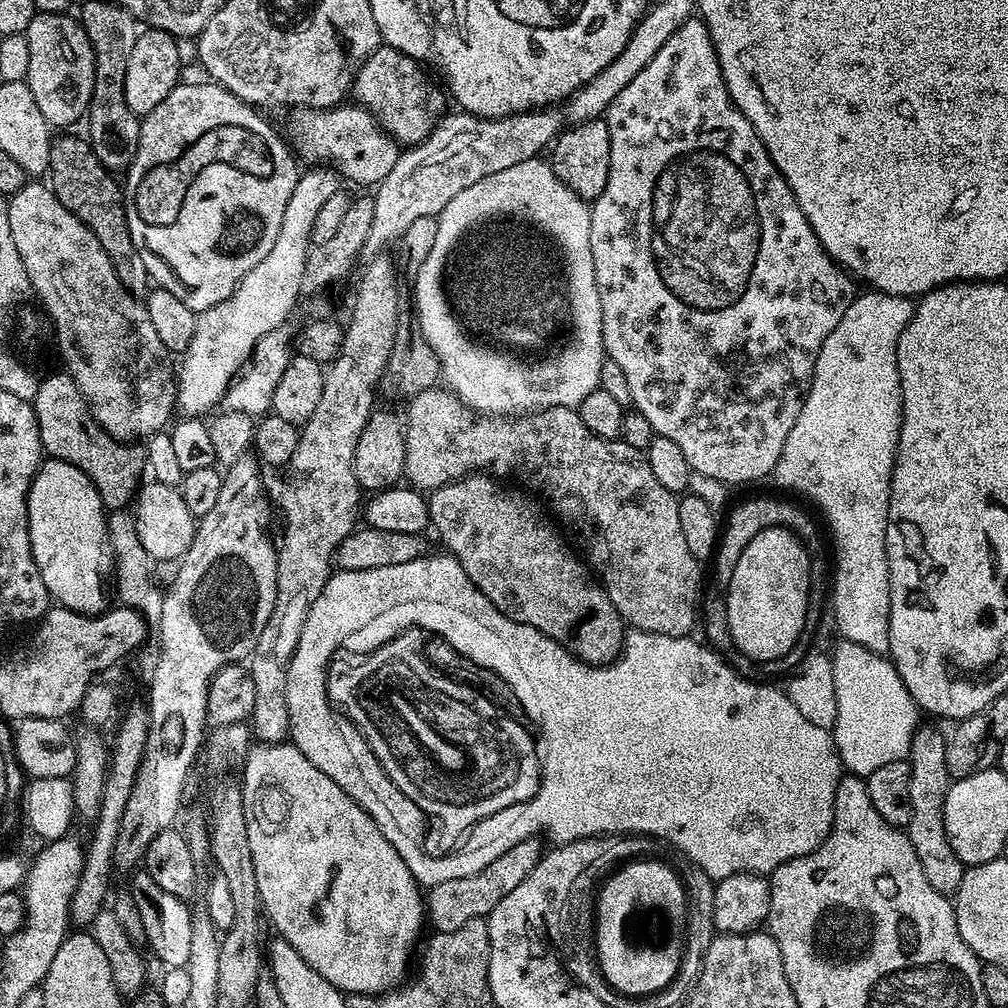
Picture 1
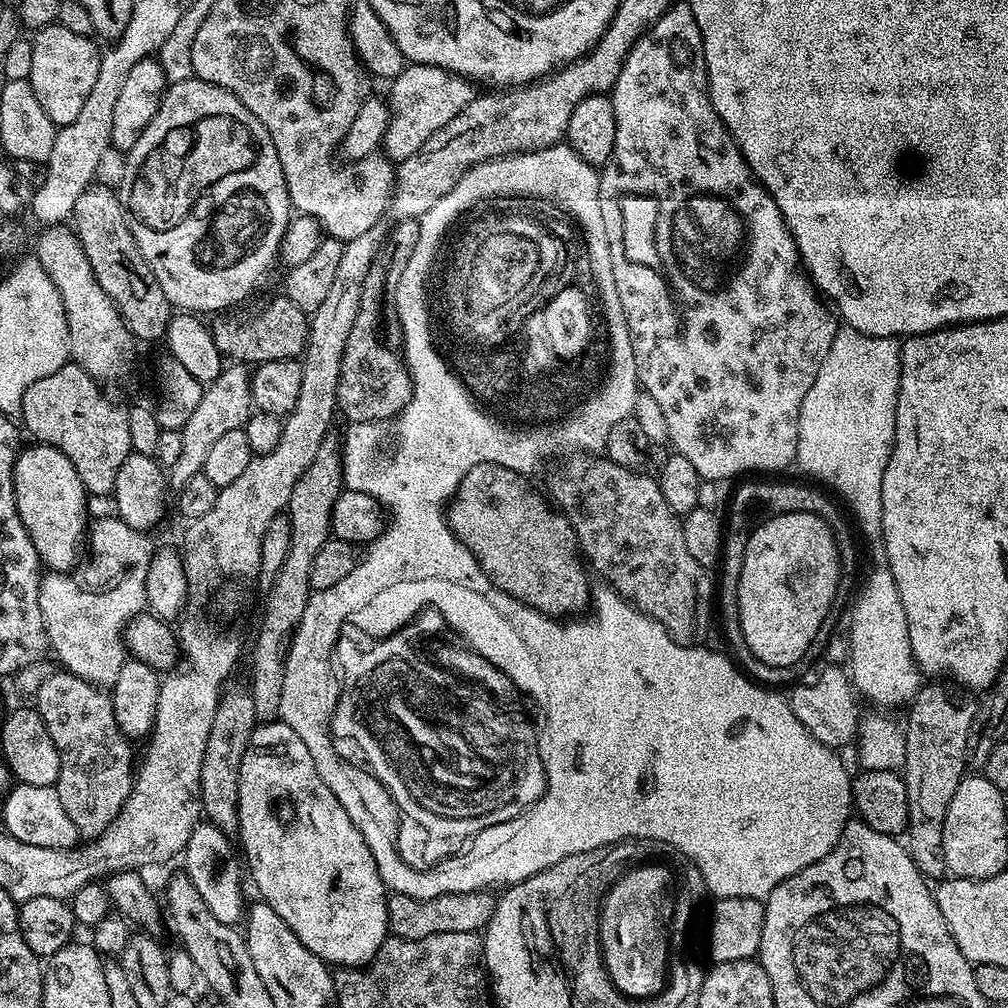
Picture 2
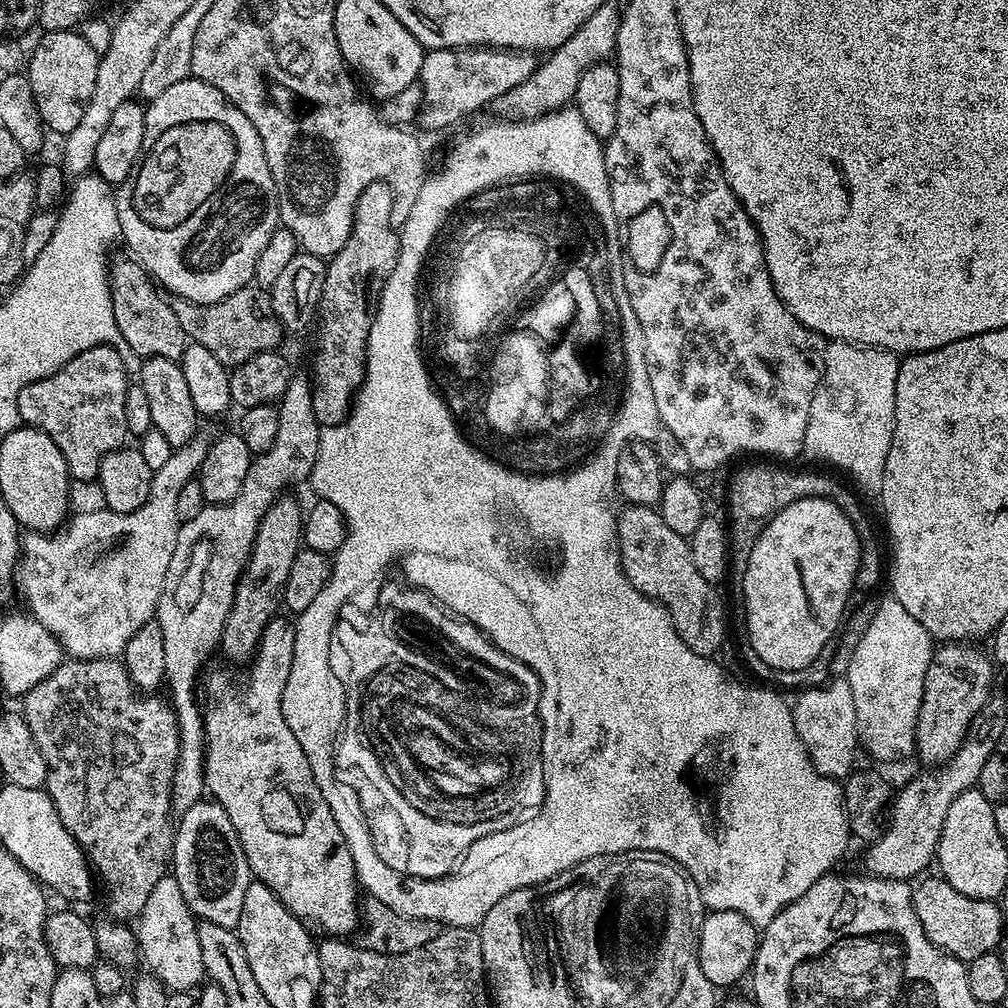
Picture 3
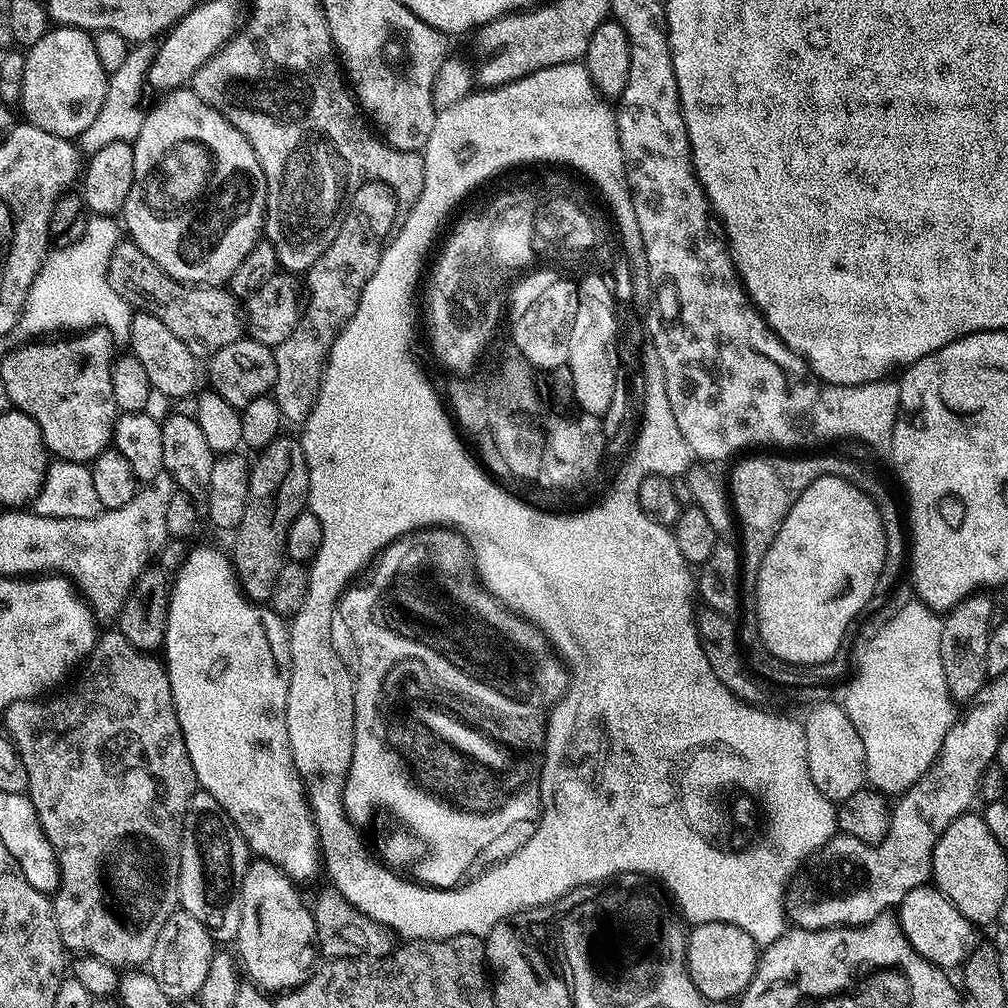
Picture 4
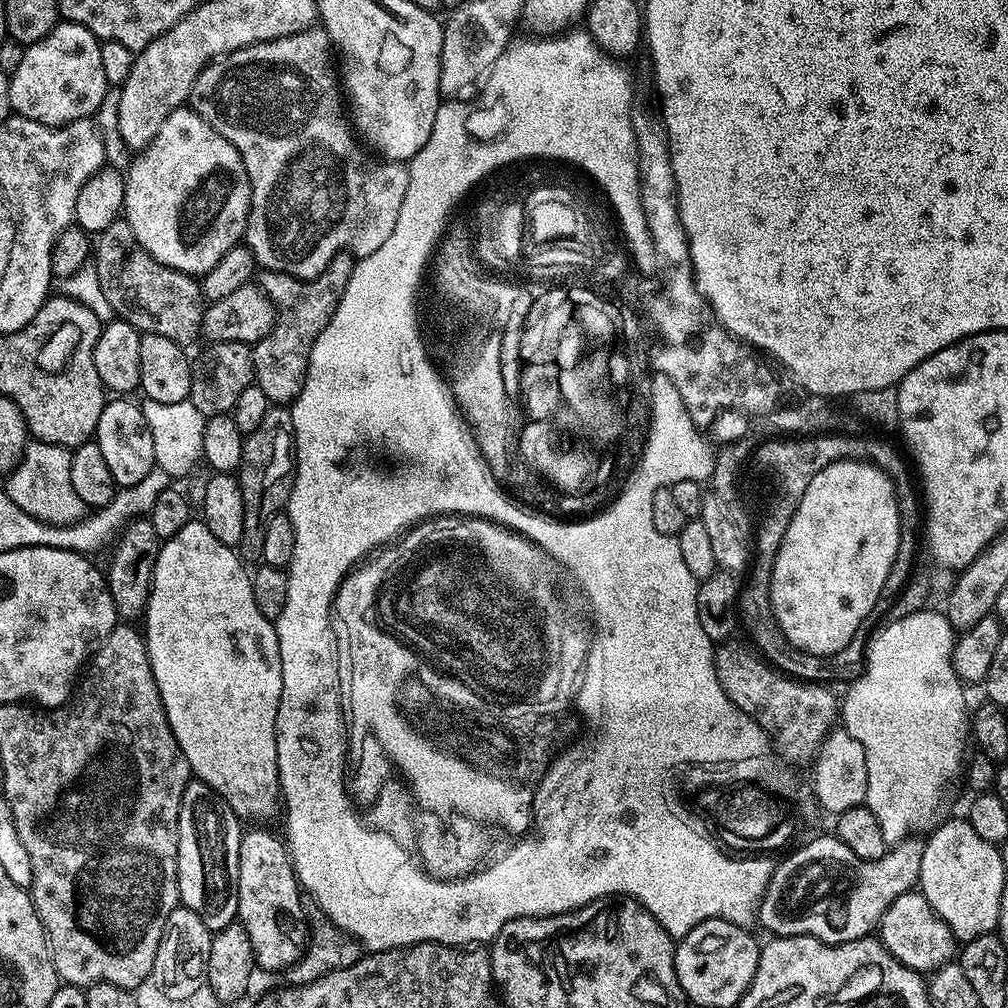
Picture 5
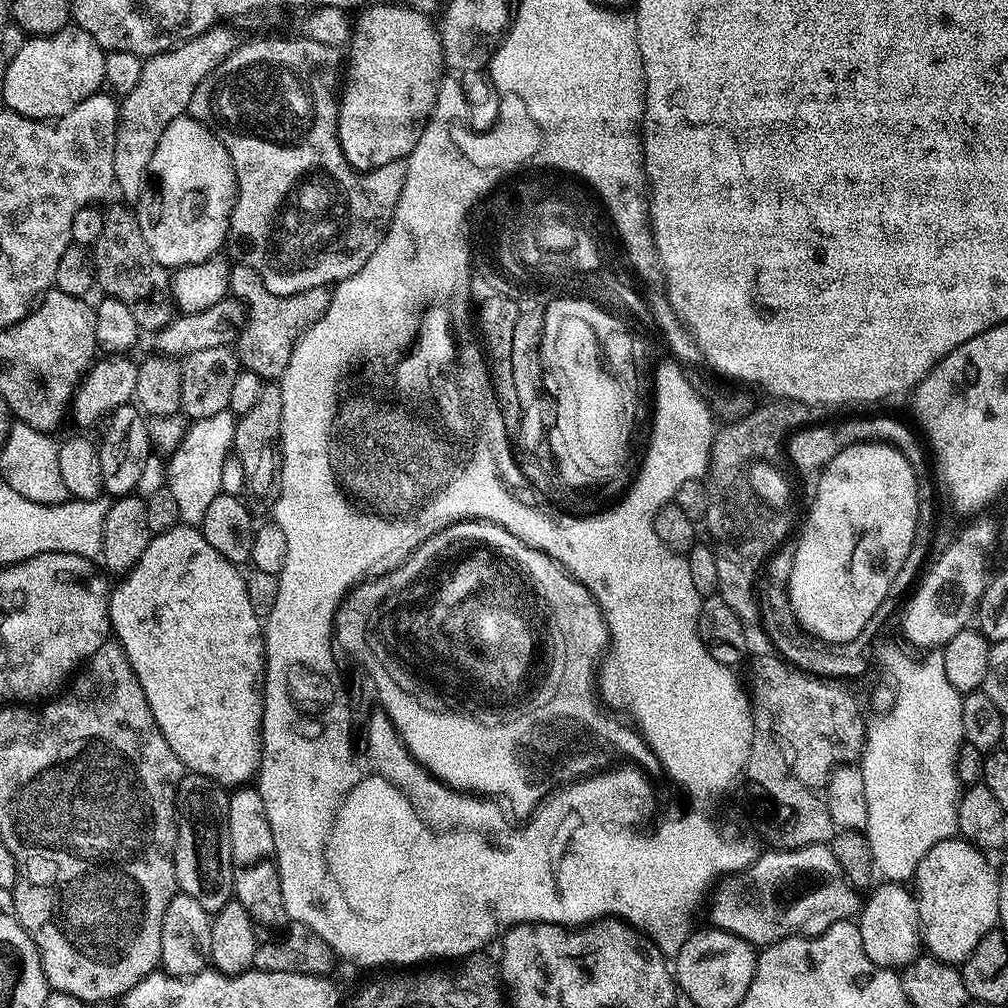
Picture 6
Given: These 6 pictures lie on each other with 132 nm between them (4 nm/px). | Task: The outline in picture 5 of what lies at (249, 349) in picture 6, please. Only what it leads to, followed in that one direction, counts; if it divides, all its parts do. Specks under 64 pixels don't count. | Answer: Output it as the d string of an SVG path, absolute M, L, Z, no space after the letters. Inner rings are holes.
M345 250L333 258L313 280L300 280L285 272L261 271L258 276L258 287L261 288L276 306L276 325L272 332L266 334L252 349L255 383L259 384L269 405L288 406L300 396L314 342L335 314L338 302L350 282L354 267L354 256Z

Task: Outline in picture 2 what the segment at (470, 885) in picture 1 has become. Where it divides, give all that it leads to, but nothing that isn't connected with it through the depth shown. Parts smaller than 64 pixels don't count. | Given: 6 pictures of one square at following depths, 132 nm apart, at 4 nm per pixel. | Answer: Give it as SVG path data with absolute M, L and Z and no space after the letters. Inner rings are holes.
M491 891L467 892L439 896L429 900L415 900L409 896L392 894L388 896L388 927L391 935L407 940L430 938L430 934L458 934L459 932L480 932L487 928L496 909L497 897Z

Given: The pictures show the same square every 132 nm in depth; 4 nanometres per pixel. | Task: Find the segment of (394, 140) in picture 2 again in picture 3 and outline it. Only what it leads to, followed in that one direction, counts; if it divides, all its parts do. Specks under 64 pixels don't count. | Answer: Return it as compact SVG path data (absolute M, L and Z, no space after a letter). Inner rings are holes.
M434 48L425 51L421 64L421 106L418 124L430 131L448 128L459 120L491 105L502 94L526 82L537 68L538 60L531 52L502 48Z

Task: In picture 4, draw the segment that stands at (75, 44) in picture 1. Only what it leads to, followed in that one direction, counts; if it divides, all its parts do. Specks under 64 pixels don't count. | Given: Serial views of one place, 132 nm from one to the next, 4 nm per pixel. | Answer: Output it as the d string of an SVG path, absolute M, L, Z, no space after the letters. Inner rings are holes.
M53 27L38 43L27 49L24 60L23 119L38 126L40 130L46 130L46 134L75 141L82 130L86 130L86 126L90 126L94 123L94 118L98 118L98 110L102 110L102 102L106 102L109 73L105 72L102 62L98 62L92 36L82 28Z

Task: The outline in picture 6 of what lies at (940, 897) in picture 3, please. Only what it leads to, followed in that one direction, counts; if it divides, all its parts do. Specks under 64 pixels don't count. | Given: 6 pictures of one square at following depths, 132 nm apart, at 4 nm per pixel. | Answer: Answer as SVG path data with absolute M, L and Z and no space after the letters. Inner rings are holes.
M884 882L881 885L881 888L871 889L872 897L863 901L858 913L862 950L866 950L866 958L878 966L903 970L922 952L920 910L915 895L909 889L908 893L903 883Z

